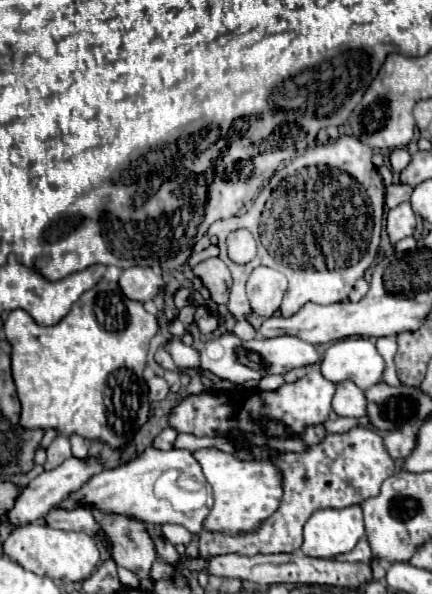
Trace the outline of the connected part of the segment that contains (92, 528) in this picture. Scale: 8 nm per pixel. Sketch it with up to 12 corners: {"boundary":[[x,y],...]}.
{"boundary":[[54,507],[44,515],[52,529],[100,533],[90,511]]}

